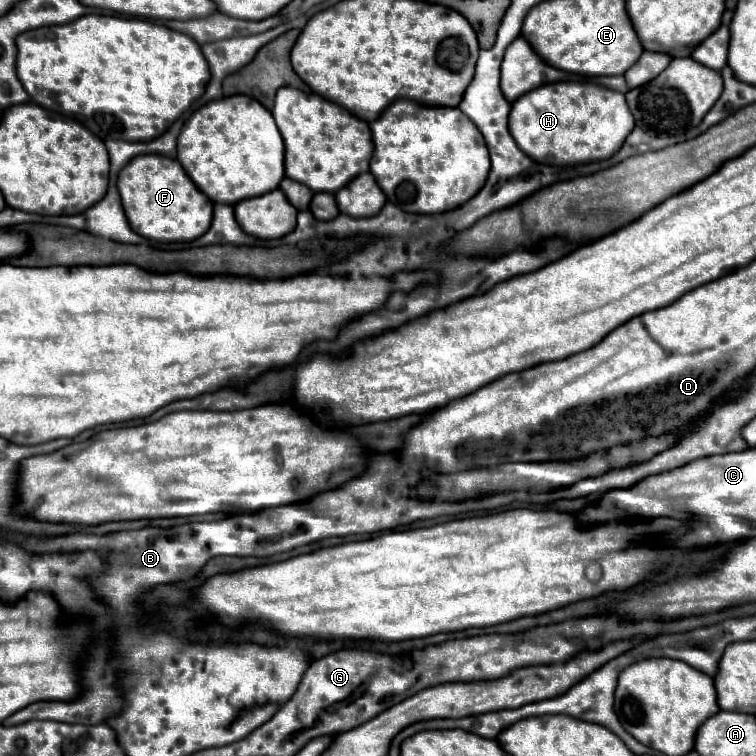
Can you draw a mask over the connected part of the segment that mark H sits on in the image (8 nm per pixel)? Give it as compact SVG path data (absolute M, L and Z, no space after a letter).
M552 83L526 93L512 103L510 135L534 161L552 167L572 167L606 161L634 129L634 117L622 93L592 83Z

